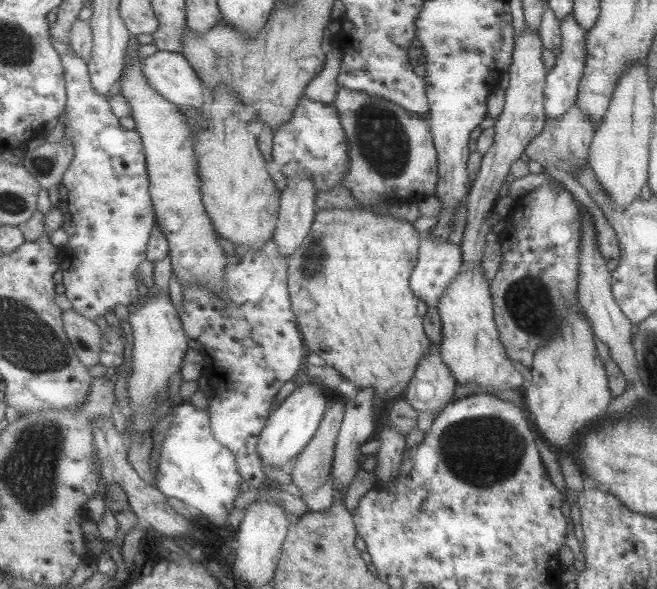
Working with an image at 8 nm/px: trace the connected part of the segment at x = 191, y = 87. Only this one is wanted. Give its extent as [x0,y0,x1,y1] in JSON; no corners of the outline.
[145,50,211,109]

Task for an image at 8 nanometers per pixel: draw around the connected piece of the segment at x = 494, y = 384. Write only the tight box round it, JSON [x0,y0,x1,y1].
[437,264,525,393]

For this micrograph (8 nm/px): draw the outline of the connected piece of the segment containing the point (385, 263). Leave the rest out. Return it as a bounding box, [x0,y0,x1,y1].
[289,203,430,402]

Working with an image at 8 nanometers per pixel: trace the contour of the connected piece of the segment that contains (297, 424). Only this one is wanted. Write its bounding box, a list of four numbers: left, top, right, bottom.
[260,382,330,471]

